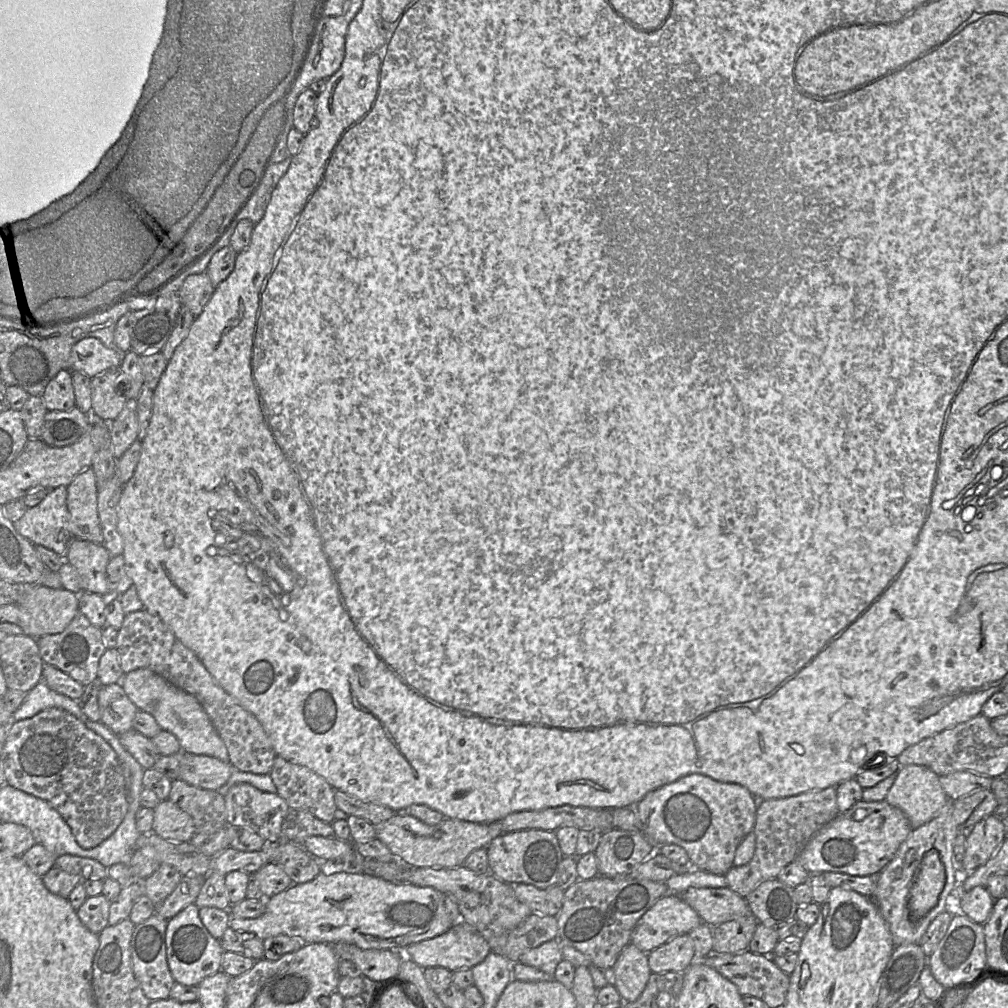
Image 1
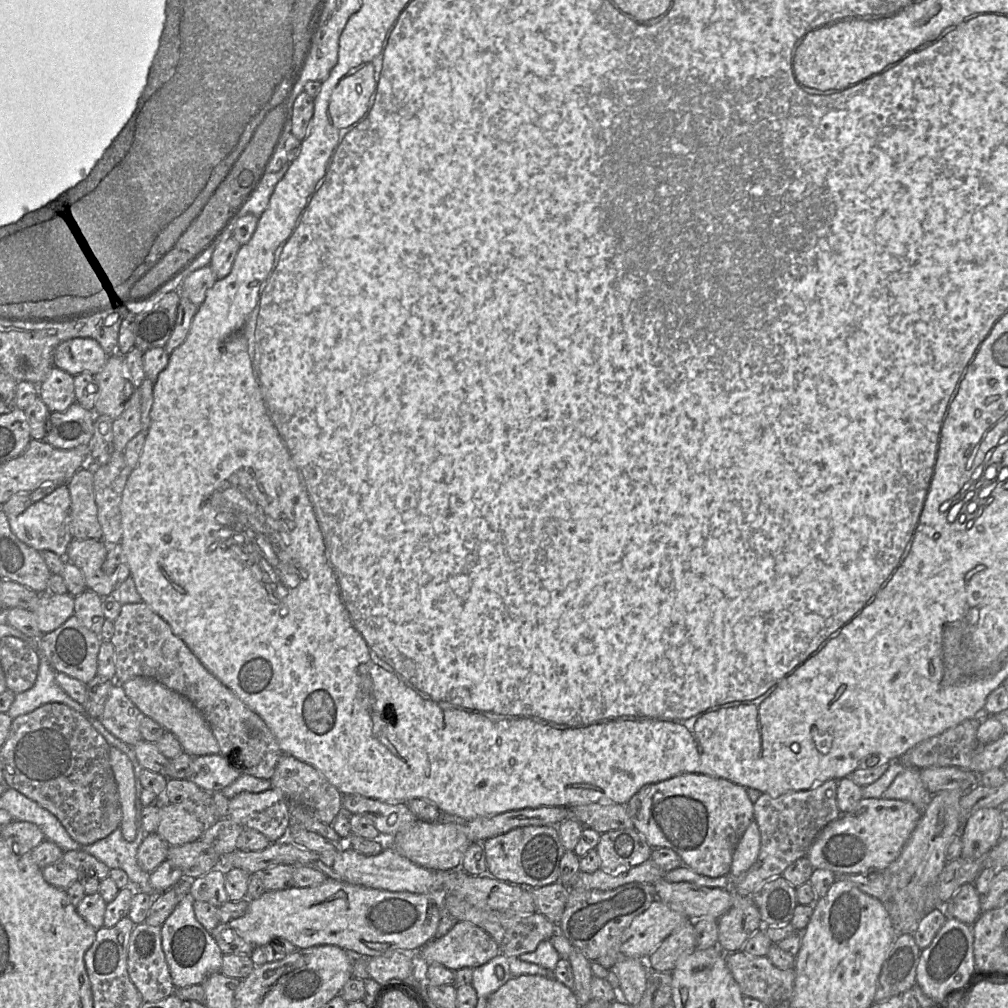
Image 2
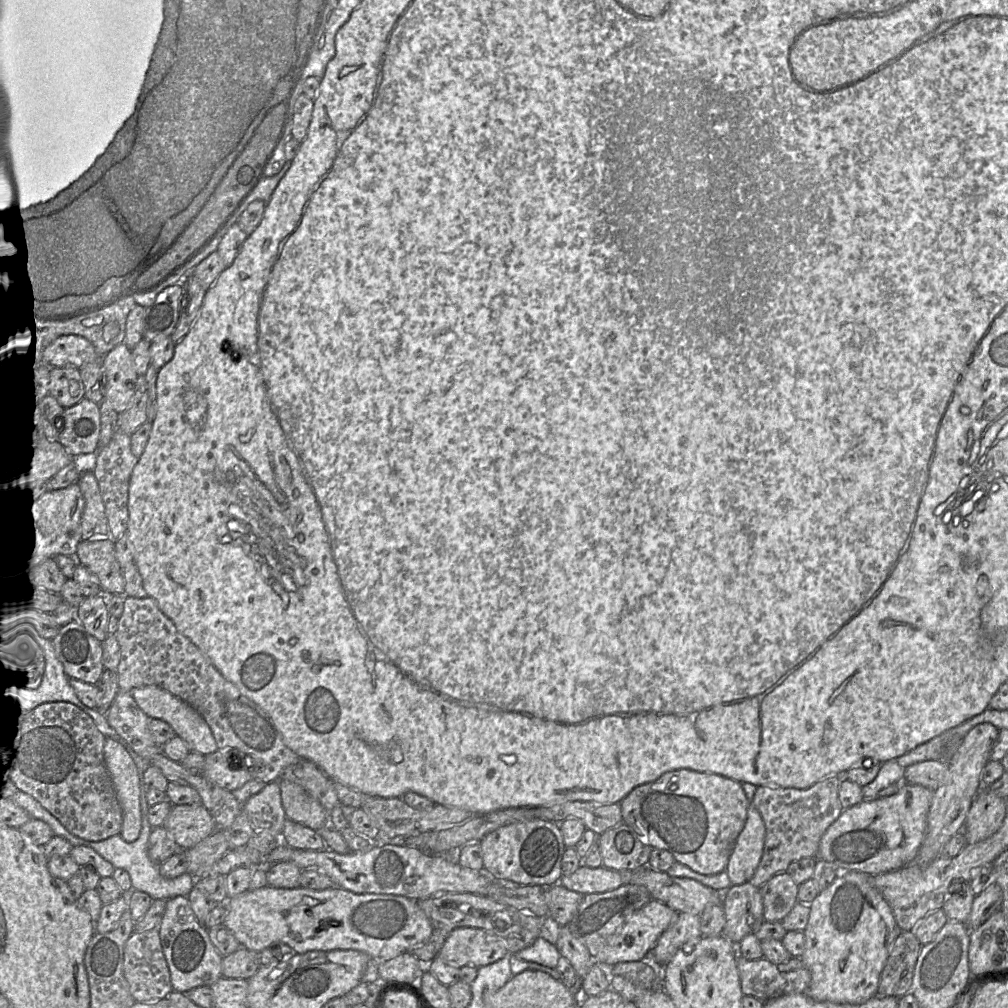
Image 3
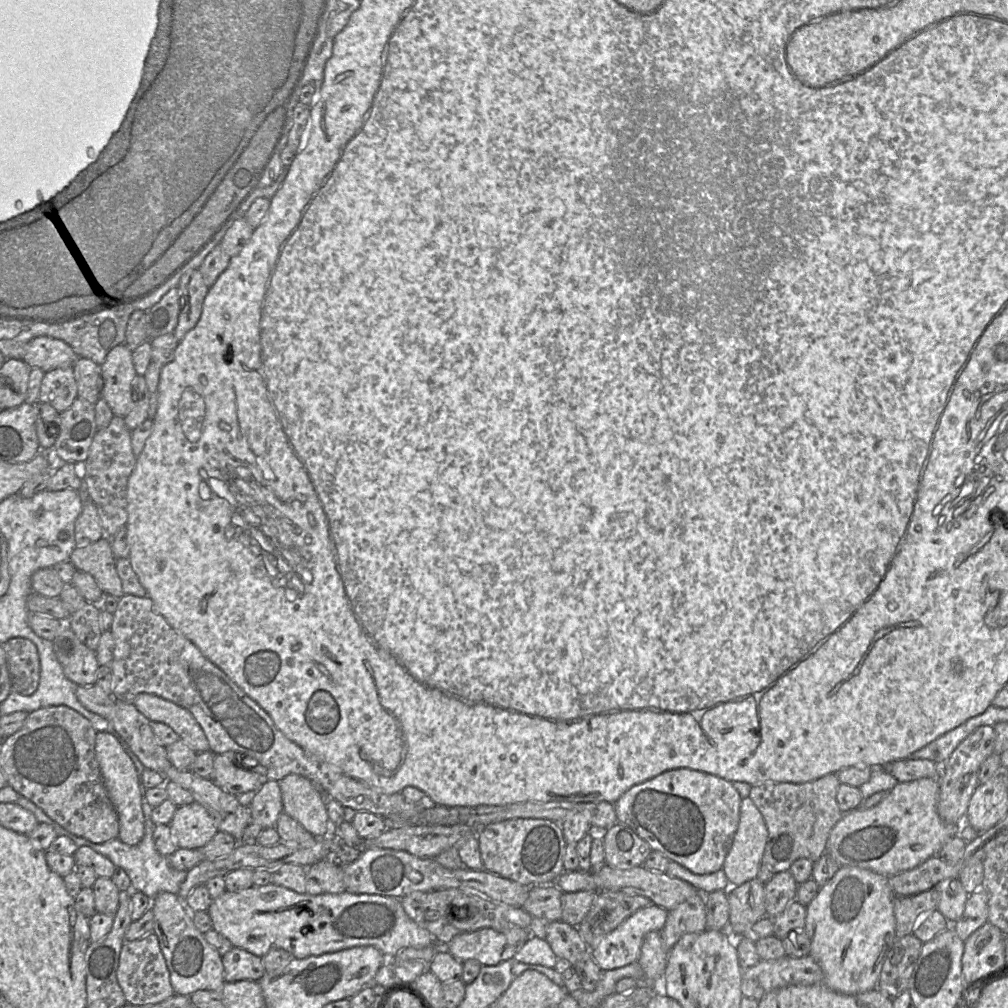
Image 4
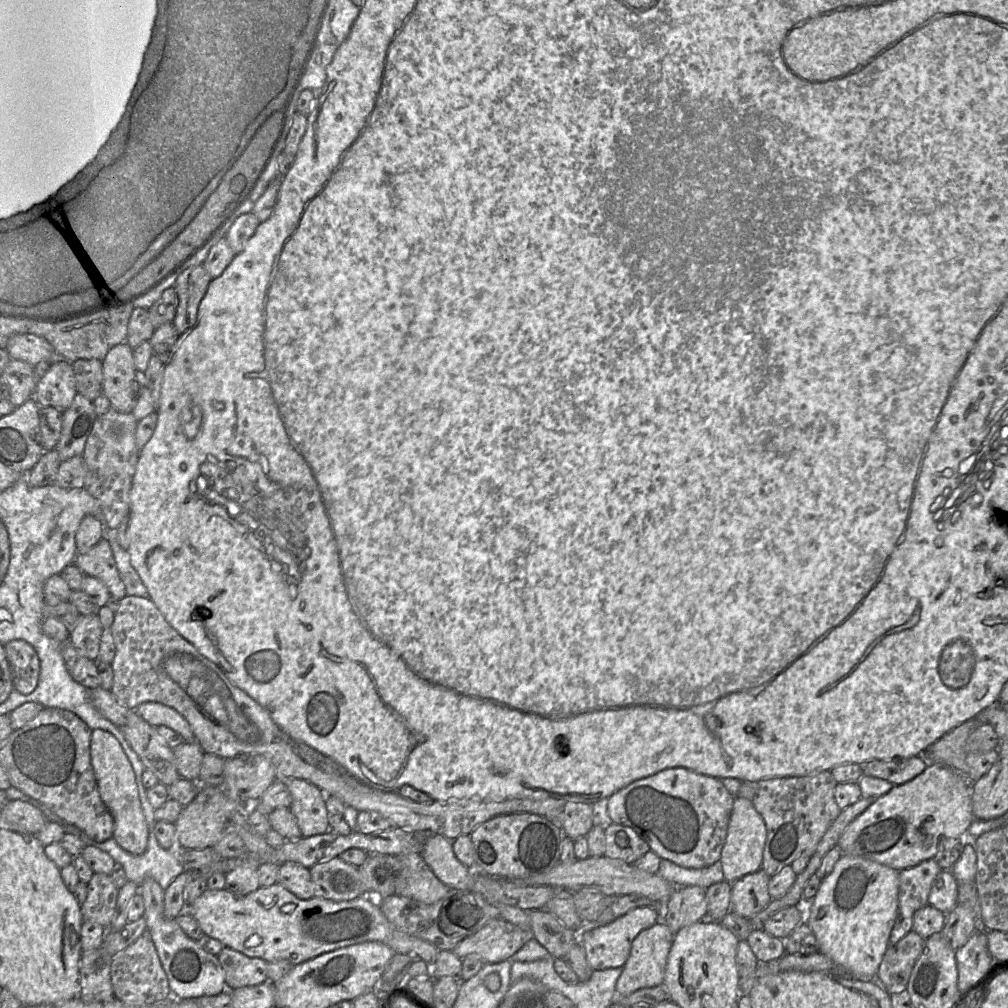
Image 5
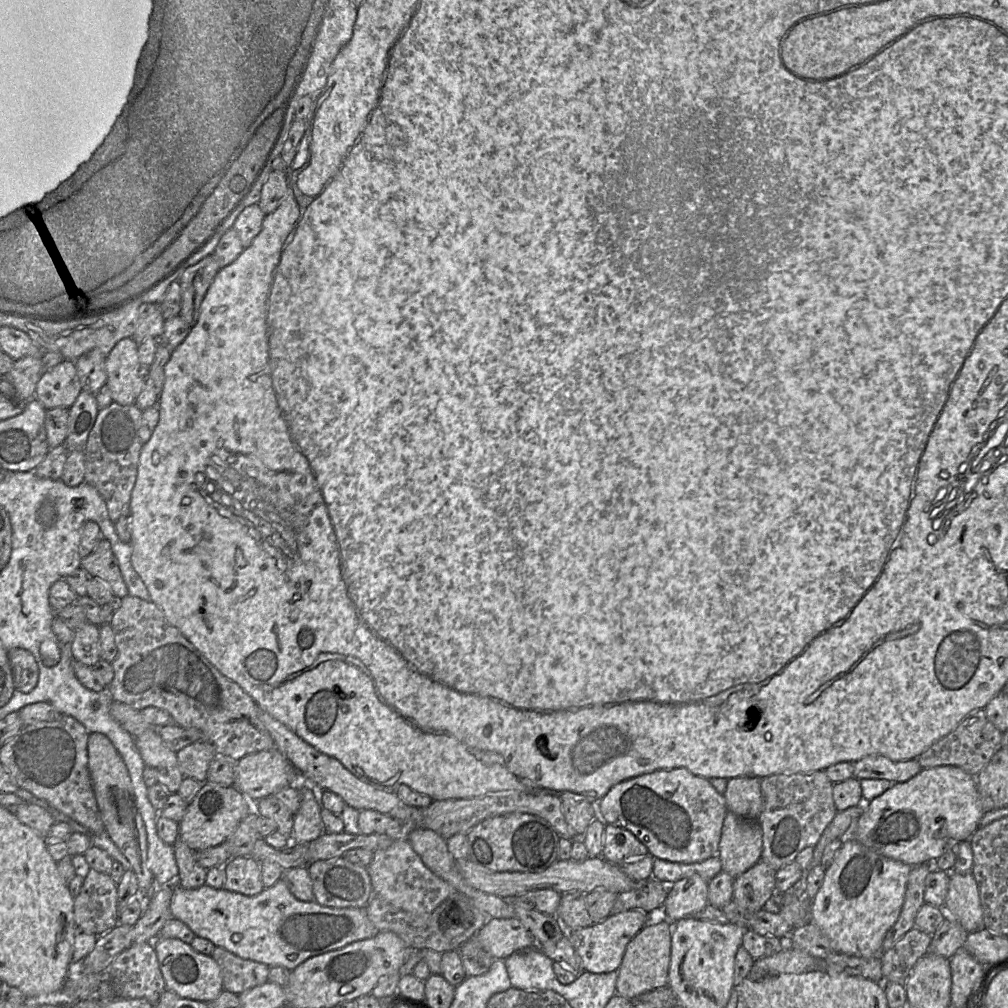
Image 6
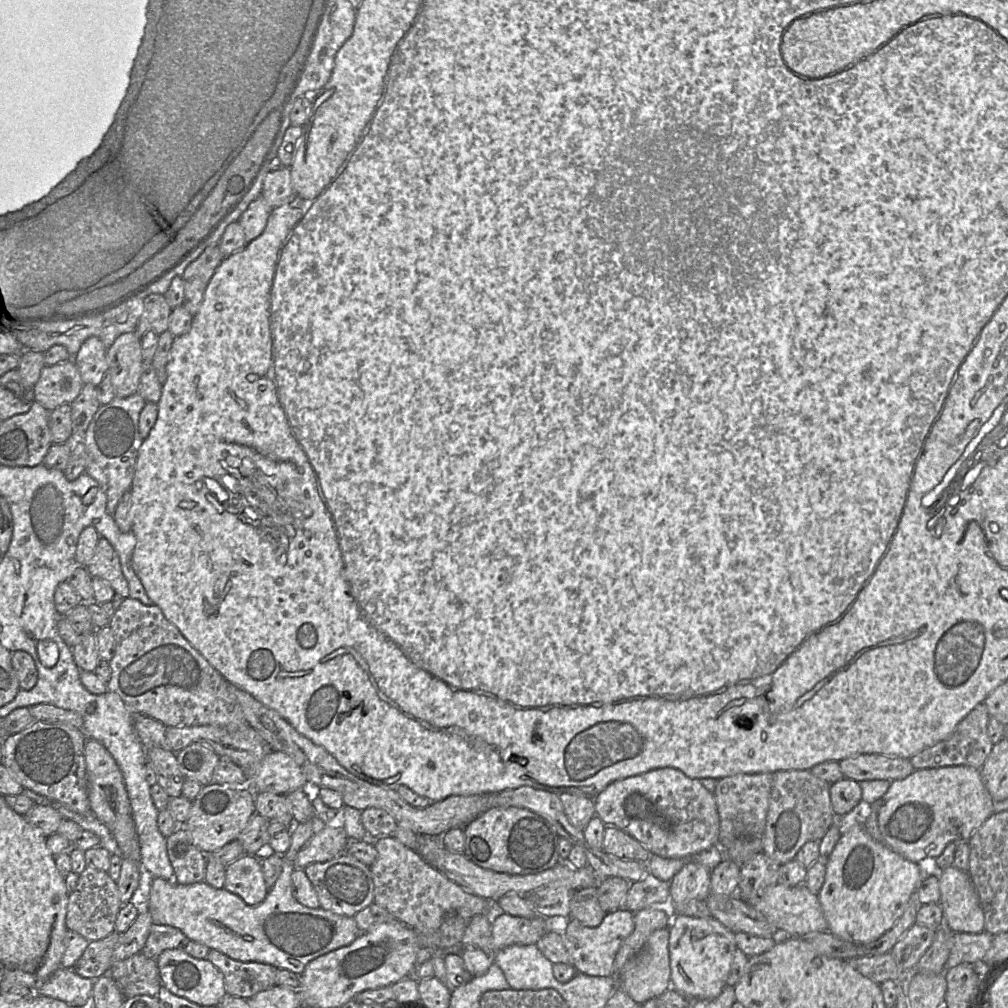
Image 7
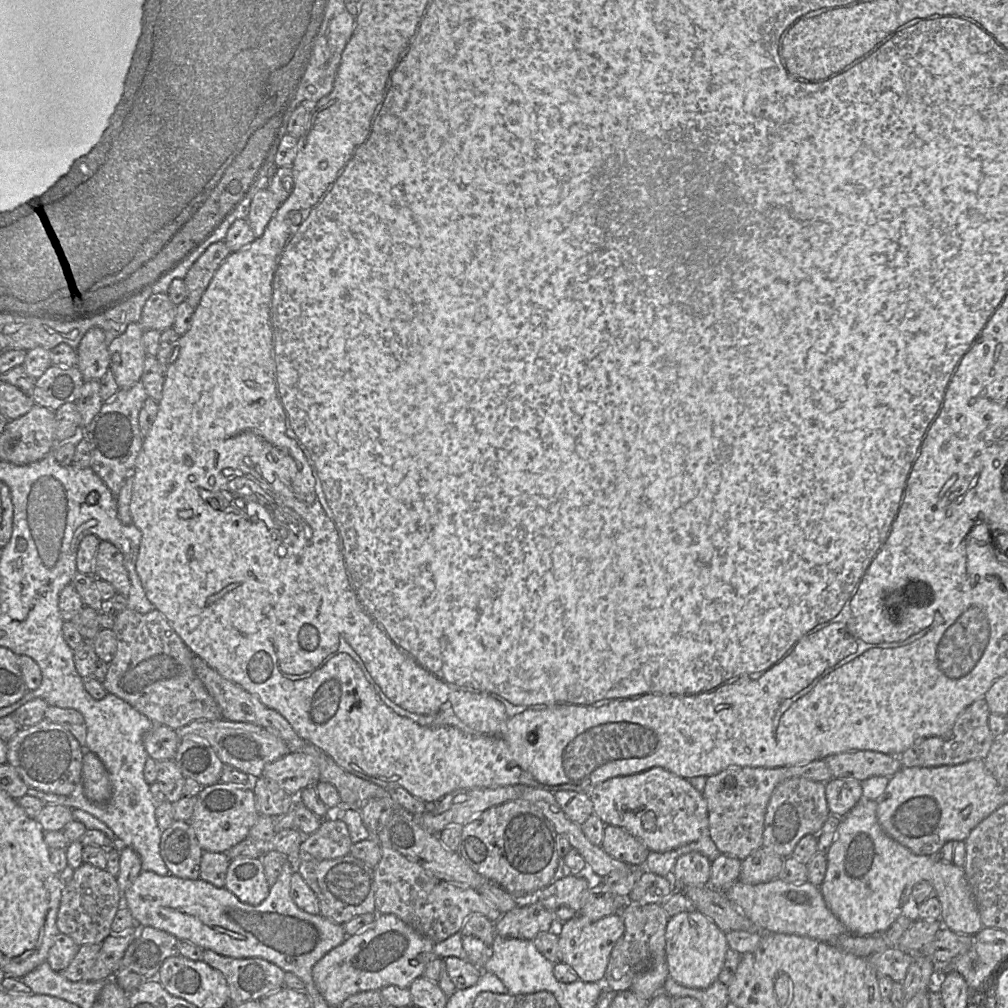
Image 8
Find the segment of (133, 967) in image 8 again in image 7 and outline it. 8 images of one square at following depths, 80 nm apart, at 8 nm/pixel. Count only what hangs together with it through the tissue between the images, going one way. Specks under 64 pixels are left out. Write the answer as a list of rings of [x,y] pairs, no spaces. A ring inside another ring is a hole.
[[[153,924],[141,953],[147,958],[156,960],[164,950],[183,950],[189,941],[190,939],[177,928]]]

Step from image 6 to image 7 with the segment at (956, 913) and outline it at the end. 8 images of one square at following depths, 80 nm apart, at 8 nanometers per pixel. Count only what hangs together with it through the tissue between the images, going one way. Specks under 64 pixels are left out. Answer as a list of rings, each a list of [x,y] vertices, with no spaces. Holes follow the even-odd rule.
[[[954,866],[932,872],[937,872],[939,879],[939,904],[943,911],[944,926],[955,933],[978,934],[985,931],[983,909],[969,873]]]

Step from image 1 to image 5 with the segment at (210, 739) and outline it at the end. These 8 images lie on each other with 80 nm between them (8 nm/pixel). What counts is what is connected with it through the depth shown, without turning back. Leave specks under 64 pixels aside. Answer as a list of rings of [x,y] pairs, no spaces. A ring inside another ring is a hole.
[[[153,701],[141,703],[136,712],[151,726],[166,726],[179,733],[186,743],[196,742],[187,720],[174,708]]]

